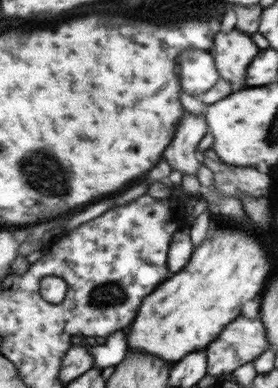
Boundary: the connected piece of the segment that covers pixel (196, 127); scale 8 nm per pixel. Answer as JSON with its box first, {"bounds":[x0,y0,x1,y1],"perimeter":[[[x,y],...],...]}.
{"bounds":[166,112,207,176],"perimeter":[[[187,112],[181,114],[180,124],[173,132],[170,148],[166,148],[166,162],[171,170],[178,170],[182,175],[196,176],[199,165],[195,155],[196,145],[207,132],[204,116],[194,116]]]}

